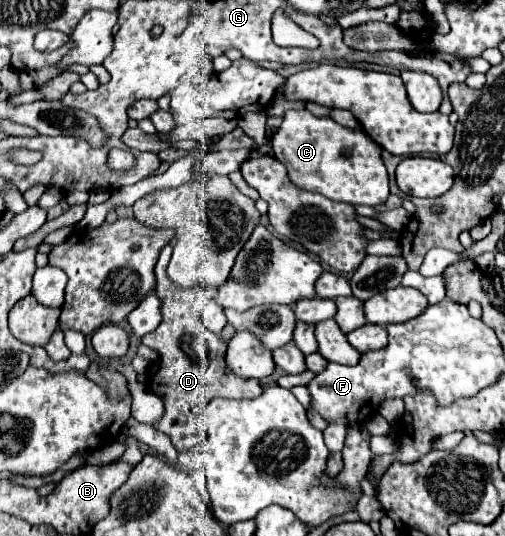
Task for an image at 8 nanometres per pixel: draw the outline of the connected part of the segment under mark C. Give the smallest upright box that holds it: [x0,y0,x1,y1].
[272,110,390,208]

